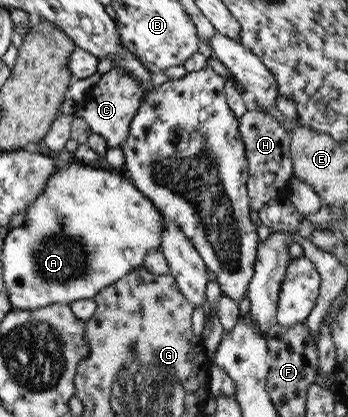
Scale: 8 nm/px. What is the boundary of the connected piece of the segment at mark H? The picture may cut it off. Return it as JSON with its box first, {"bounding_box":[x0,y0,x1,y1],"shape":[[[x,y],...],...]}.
{"bounding_box":[238,110,293,211],"shape":[[[245,110],[246,114],[238,119],[238,132],[243,142],[248,166],[246,192],[249,209],[258,211],[269,201],[284,199],[289,179],[293,177],[292,162],[289,154],[290,134],[285,132],[281,123],[261,110]]]}

